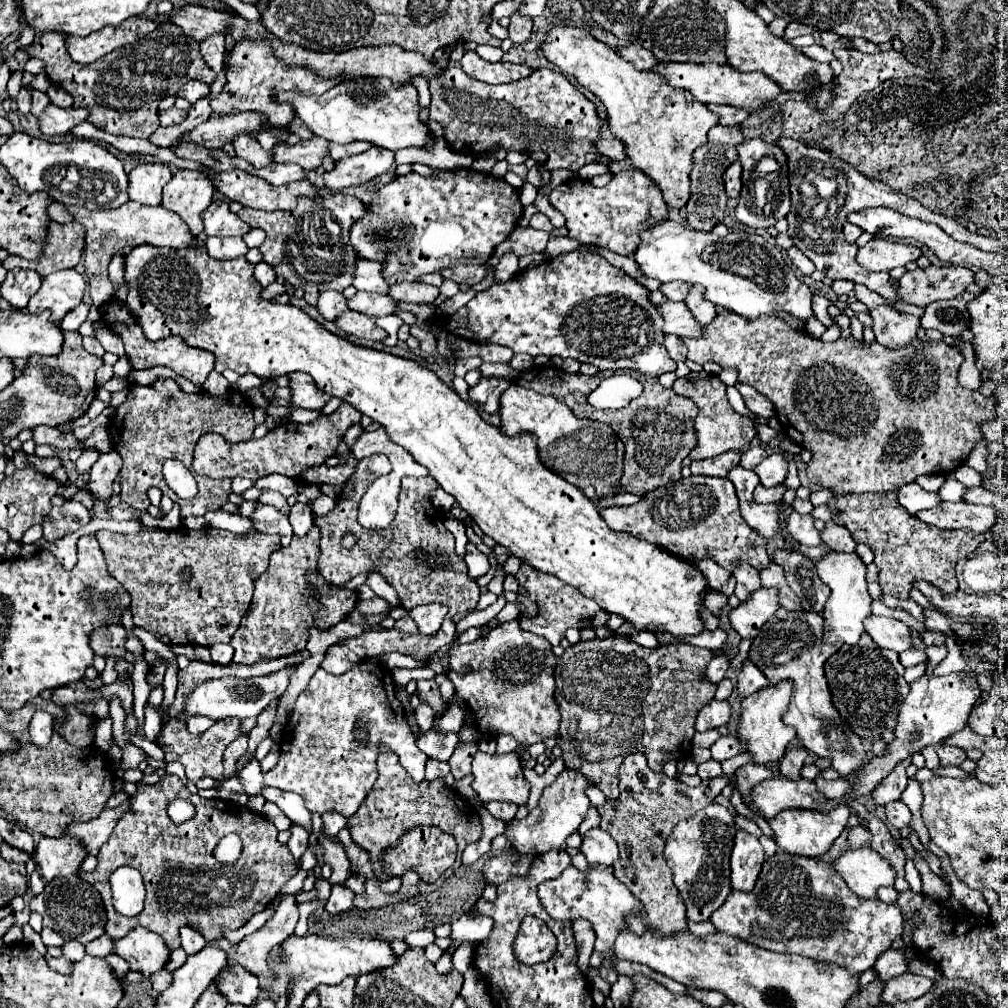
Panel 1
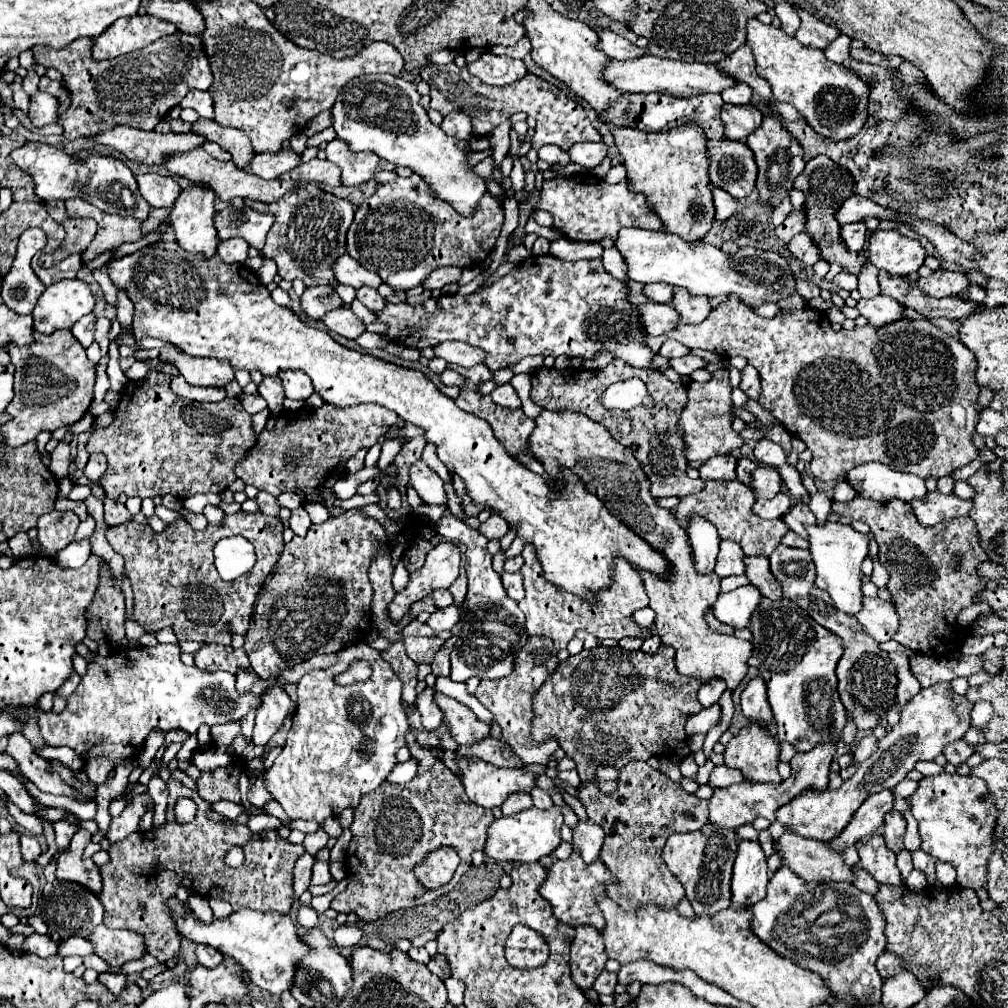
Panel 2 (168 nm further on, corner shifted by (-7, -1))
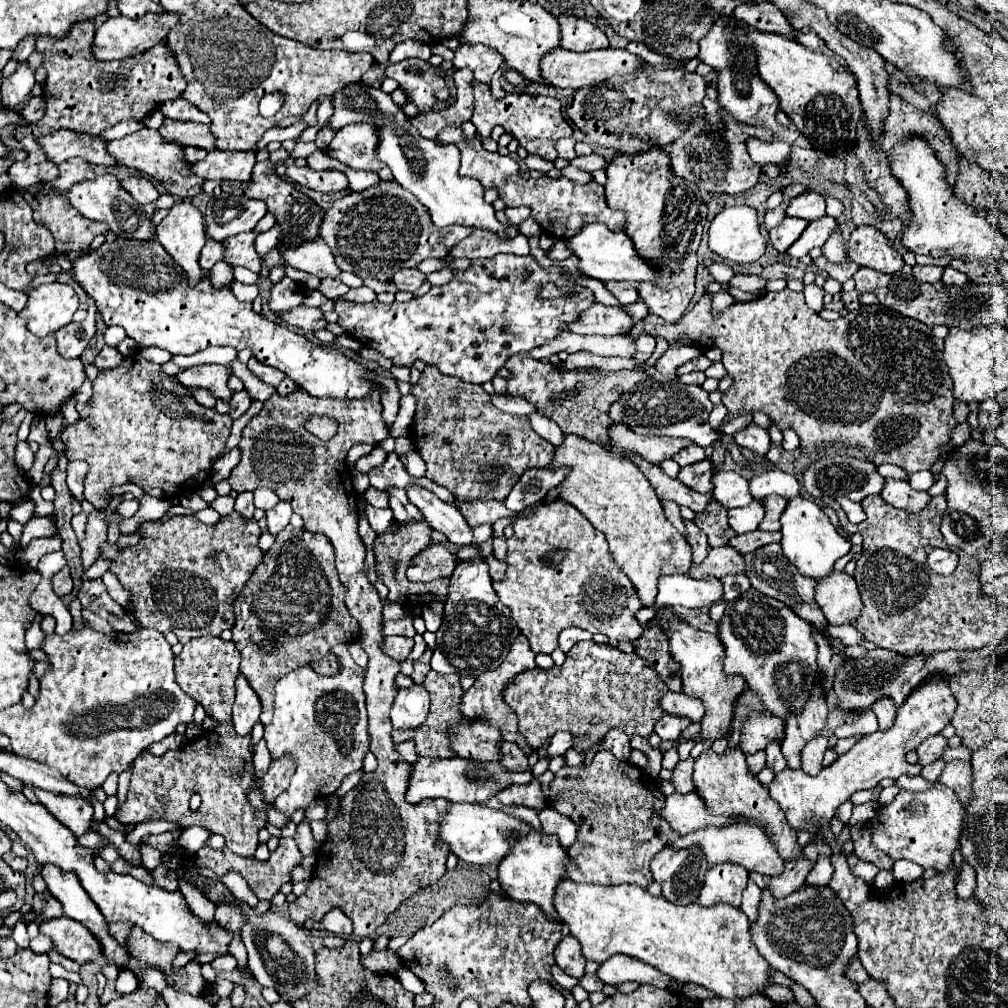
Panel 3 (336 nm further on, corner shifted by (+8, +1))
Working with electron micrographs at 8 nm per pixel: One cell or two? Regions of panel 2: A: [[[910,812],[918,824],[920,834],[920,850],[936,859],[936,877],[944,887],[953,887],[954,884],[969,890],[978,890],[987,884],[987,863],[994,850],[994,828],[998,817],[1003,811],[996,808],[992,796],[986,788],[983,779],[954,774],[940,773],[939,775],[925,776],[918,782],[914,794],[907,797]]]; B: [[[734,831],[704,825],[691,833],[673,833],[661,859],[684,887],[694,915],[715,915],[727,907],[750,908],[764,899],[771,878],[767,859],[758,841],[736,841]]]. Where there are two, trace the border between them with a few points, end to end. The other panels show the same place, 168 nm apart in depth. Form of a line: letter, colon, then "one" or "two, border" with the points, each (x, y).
A: two, border (937, 861), (947, 862), (954, 869), (956, 883)
B: two, border (738, 844), (729, 882), (731, 905)

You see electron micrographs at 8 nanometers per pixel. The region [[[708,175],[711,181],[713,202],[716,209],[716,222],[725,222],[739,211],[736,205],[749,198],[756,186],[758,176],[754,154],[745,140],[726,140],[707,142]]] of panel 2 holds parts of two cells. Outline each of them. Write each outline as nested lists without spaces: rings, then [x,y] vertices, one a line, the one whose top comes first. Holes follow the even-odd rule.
[[[745,140],[707,142],[708,175],[713,188],[732,195],[737,201],[749,198],[758,176],[754,154]]]
[[[712,187],[712,194],[716,209],[716,222],[724,223],[732,217],[732,214],[739,211],[739,207],[738,209],[736,208],[736,205],[739,205],[739,201],[732,197],[732,195],[726,193],[726,191]]]

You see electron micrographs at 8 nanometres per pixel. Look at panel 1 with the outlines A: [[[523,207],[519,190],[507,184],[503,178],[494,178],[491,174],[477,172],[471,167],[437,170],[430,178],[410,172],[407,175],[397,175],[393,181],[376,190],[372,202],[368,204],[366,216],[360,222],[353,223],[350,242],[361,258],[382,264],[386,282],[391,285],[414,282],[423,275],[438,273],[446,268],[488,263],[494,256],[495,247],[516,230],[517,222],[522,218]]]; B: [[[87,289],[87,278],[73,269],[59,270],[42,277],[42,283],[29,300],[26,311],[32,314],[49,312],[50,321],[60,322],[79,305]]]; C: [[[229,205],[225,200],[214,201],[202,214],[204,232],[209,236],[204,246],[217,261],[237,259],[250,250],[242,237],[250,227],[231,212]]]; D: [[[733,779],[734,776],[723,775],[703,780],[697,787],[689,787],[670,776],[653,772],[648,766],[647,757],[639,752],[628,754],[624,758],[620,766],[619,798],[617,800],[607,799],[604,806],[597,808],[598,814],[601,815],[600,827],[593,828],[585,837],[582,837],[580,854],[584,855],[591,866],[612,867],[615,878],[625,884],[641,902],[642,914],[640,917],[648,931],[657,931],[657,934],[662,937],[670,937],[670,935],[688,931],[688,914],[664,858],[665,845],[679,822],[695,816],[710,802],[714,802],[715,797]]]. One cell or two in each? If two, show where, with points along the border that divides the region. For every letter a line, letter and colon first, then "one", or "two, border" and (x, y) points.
A: one
B: one
C: two, border (209, 237), (225, 236), (241, 237)
D: two, border (600, 826), (617, 844), (619, 854), (613, 866)

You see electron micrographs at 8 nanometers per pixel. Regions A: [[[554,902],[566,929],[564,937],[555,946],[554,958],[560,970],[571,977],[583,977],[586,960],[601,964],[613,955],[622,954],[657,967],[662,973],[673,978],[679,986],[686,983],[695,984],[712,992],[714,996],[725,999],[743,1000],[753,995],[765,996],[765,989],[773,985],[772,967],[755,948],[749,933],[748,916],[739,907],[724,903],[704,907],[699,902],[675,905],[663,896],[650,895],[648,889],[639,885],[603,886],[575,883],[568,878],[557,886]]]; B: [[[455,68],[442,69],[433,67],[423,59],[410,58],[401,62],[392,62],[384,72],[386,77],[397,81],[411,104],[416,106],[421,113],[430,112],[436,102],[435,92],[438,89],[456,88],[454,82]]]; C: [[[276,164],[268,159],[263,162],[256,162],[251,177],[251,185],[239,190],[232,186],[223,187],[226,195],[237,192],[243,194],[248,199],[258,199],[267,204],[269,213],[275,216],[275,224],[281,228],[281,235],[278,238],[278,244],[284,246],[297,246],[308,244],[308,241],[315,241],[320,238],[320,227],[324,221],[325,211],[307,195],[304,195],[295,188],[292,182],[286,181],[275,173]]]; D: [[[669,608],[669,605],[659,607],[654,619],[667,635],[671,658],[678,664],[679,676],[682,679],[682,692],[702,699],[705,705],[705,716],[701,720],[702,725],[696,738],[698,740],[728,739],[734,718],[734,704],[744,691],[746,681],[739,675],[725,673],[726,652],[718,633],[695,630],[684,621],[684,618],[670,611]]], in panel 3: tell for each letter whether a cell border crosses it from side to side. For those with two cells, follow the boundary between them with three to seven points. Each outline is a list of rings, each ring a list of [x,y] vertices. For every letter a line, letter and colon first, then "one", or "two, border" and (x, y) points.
A: two, border (566, 933), (569, 933), (579, 943), (585, 960)
B: one
C: one
D: one

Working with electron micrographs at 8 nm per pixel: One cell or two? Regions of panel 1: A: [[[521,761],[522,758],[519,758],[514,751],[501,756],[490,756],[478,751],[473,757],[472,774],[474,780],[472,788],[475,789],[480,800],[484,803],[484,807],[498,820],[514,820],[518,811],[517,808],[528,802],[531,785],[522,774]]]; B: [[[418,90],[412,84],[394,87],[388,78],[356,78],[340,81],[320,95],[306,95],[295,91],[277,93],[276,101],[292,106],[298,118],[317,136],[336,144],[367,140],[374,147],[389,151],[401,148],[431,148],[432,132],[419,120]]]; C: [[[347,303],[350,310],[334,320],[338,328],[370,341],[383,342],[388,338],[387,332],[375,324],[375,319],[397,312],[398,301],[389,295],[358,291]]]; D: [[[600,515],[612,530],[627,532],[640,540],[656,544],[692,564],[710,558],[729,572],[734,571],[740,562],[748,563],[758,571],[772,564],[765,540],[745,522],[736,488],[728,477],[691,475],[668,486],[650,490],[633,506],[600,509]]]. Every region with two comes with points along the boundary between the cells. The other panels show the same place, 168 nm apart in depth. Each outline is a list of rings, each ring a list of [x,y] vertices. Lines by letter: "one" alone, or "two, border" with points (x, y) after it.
A: two, border (484, 803), (492, 800), (510, 801), (517, 807)
B: one
C: two, border (350, 309), (361, 311), (376, 318)
D: one

